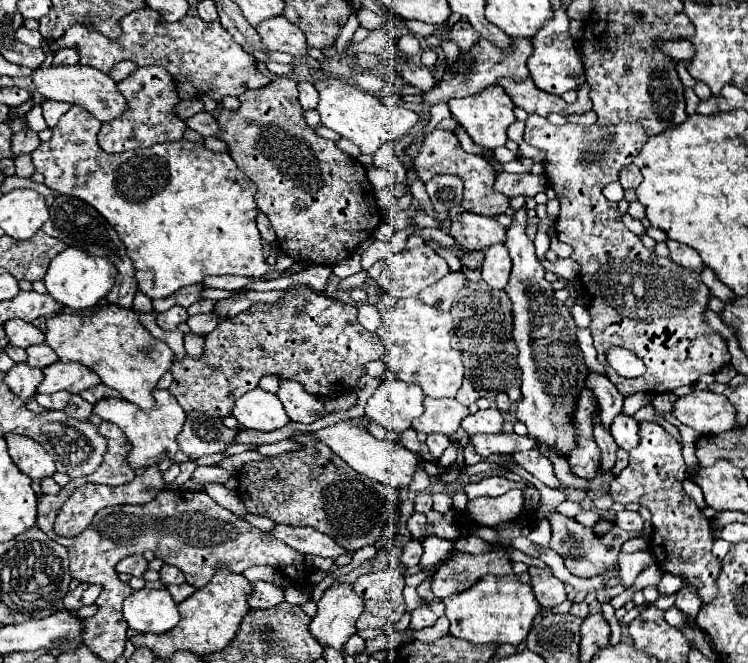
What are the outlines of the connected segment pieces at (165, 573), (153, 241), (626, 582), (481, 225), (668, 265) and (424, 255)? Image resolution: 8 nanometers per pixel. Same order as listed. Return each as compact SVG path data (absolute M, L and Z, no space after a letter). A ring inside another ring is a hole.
M164 565L160 569L160 581L164 585L172 585L172 583L184 583L184 577L182 577L182 571L178 571L176 567L170 567L170 565Z
M72 105L70 111L60 119L60 123L52 129L52 139L46 143L40 143L40 147L32 153L32 161L36 165L36 171L44 175L44 185L50 187L56 193L64 193L64 195L74 195L86 203L90 203L100 215L106 217L106 221L116 229L116 233L120 235L120 239L126 245L128 257L132 259L134 267L136 267L136 281L138 281L138 289L148 295L150 299L156 297L168 297L170 293L178 291L180 287L186 285L194 285L194 283L202 283L204 277L208 275L266 275L268 271L274 271L274 267L266 265L264 261L264 253L262 253L262 239L260 233L256 229L256 215L258 215L258 207L254 201L256 195L256 185L236 167L236 163L230 159L228 153L214 153L210 149L206 149L202 143L192 143L186 139L180 141L172 141L172 143L158 143L152 145L148 149L134 149L134 151L126 151L126 153L104 153L98 143L96 143L96 135L100 131L100 121L96 117L92 117L86 109L82 109L80 105Z
M650 549L646 551L638 551L638 553L620 553L618 555L618 565L620 565L620 579L622 579L622 585L624 589L630 589L634 579L638 577L638 573L642 569L646 569L650 563L654 563L654 557L650 555Z
M460 213L450 217L450 235L468 251L482 251L506 237L504 227L494 217Z
M530 115L526 119L524 141L546 153L544 173L560 201L560 215L556 219L556 237L574 249L570 257L580 265L578 279L584 285L586 293L590 295L590 303L588 303L590 331L594 337L594 347L598 351L598 361L602 363L602 367L605 367L606 377L614 383L614 387L624 397L638 391L668 393L680 385L696 383L700 375L716 373L722 367L730 365L728 343L718 331L714 331L704 321L704 311L708 309L708 301L712 293L704 285L700 275L688 269L682 269L680 265L674 265L670 257L656 257L654 251L646 249L640 237L628 231L626 225L622 223L618 203L610 203L602 195L602 187L610 181L618 181L620 169L632 163L638 151L642 149L642 145L648 141L646 131L638 123L628 123L628 125L622 123L622 125L609 126L608 138L602 140L603 127L598 127L598 125L580 127L574 123L566 123L562 127L556 127L546 117L540 117L540 115ZM586 152L595 154L596 159L588 161L588 157L584 155ZM614 345L628 347L632 353L636 353L644 361L646 373L638 379L618 377L614 370L606 365L606 359L604 359L606 351Z
M424 243L392 255L378 283L394 297L416 297L424 287L434 285L446 273L450 273L446 261Z

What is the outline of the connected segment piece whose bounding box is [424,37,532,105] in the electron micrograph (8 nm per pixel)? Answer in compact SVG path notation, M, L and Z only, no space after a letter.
M484 37L478 39L478 43L474 45L474 49L468 49L468 53L464 55L460 51L458 61L454 65L446 65L442 71L442 77L438 79L436 87L424 95L424 101L428 105L434 105L438 101L448 101L452 97L468 97L468 95L478 95L482 89L492 87L498 83L498 79L508 77L514 81L524 81L530 77L526 61L532 55L532 39L522 39L522 37L514 37L514 53L502 53L500 49L494 49L490 45L490 41L486 41Z

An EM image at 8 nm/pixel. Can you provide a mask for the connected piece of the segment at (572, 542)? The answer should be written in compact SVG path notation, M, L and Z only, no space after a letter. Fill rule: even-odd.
M550 513L548 515L548 521L552 525L552 539L550 539L550 547L560 553L560 557L564 559L564 565L568 567L568 571L576 577L596 577L596 575L602 575L606 571L612 569L612 555L618 555L620 553L620 547L622 543L628 539L628 537L636 537L636 535L642 535L642 533L626 533L622 531L620 527L612 527L608 533L604 533L602 537L598 537L594 533L594 527L584 527L580 523L576 523L574 519L568 519L564 515L558 515L558 513Z

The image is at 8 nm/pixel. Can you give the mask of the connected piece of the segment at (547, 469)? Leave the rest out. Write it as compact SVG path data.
M538 449L518 451L518 453L514 453L512 457L514 457L514 461L516 461L520 467L524 467L524 469L526 469L530 475L534 475L538 481L542 481L542 483L548 485L548 487L560 489L560 481L556 479L556 475L554 475L554 471L552 471L552 463L550 463L544 455L540 455Z

